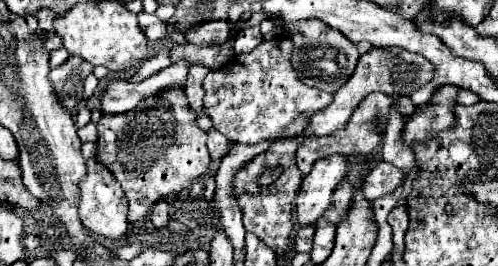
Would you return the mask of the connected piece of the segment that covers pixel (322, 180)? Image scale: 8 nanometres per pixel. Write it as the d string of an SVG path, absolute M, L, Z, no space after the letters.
M329 155L313 163L311 173L303 179L295 201L297 221L301 225L315 225L317 219L331 205L331 195L347 175L347 157Z

